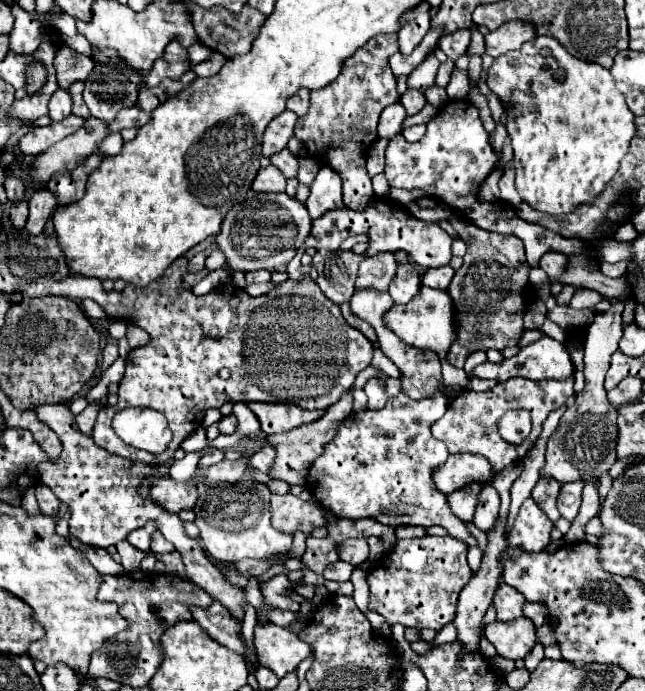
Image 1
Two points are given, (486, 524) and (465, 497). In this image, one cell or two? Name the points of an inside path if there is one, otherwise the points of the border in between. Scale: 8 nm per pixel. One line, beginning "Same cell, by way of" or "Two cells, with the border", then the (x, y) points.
Two cells, with the border (472, 521), (474, 519), (476, 508), (478, 507), (480, 492), (485, 488), (486, 484)

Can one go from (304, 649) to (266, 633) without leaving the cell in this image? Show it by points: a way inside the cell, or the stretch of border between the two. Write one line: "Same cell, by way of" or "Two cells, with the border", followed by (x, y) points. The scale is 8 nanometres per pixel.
Same cell, by way of (269, 636)

